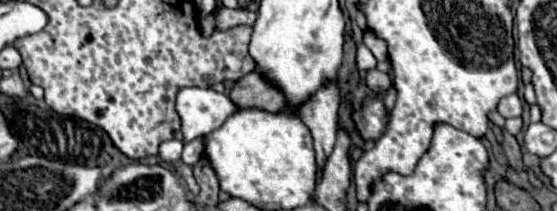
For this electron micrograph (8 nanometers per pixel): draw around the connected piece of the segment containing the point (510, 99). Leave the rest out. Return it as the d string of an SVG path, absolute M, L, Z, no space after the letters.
M509 94L509 96L505 96L505 98L499 102L497 110L499 110L501 116L513 118L513 116L521 116L521 114L523 114L523 104L521 104L521 100L519 100L517 94Z

